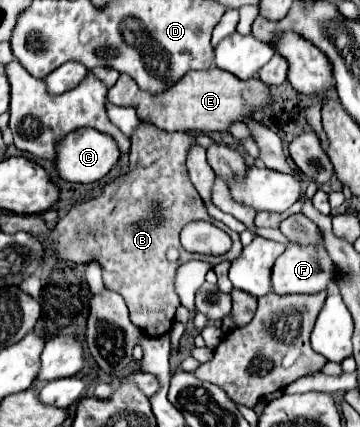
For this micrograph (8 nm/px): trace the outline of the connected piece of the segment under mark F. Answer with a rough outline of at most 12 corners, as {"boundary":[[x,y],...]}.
{"boundary":[[290,244],[272,292],[316,294],[336,284],[328,254]]}

